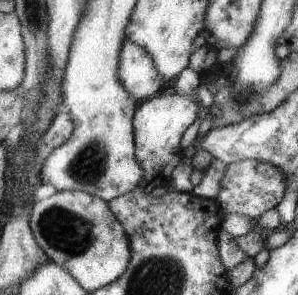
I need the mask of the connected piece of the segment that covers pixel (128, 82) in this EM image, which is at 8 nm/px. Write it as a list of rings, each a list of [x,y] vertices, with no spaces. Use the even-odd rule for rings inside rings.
[[[126,41],[121,51],[119,81],[131,95],[141,100],[149,100],[170,89],[147,49],[131,41]]]

